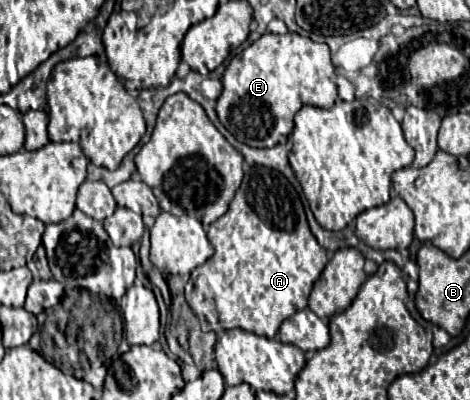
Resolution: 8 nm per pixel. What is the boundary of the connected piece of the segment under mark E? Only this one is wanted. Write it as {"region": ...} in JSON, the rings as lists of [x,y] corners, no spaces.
{"region":[[[266,32],[252,46],[236,54],[222,76],[222,84],[224,84],[224,90],[216,104],[218,118],[224,124],[224,128],[234,134],[238,142],[244,142],[252,148],[272,148],[276,144],[286,144],[294,128],[294,116],[302,106],[310,104],[318,108],[332,108],[334,102],[338,100],[336,70],[330,62],[328,46],[312,42],[310,38],[304,38],[292,32],[282,36]]]}

